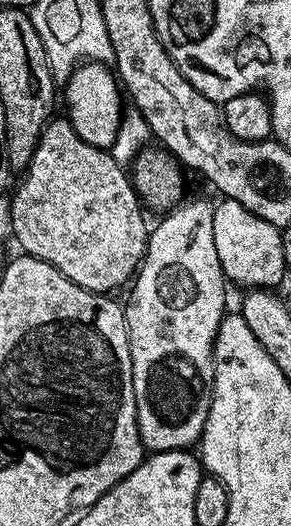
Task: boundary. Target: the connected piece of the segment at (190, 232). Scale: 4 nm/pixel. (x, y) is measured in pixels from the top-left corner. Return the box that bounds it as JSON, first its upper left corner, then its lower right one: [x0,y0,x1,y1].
[124,198,228,453]

